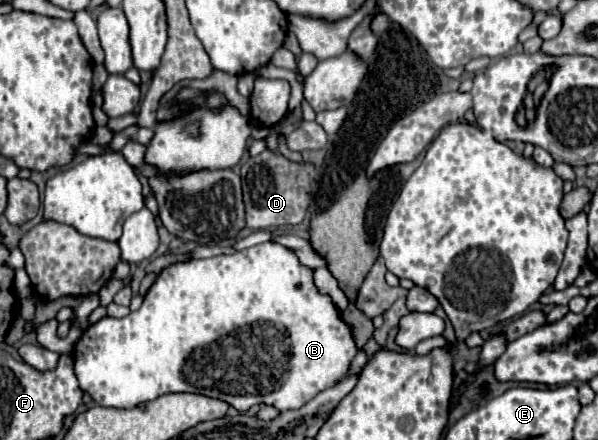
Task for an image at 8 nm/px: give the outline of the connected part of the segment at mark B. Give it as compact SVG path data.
M266 242L266 244L258 244L258 246L252 246L252 248L240 250L232 256L188 260L184 264L168 266L166 270L160 272L160 276L156 278L156 282L152 284L152 288L144 296L144 304L140 306L140 310L130 312L126 318L120 318L120 320L104 316L100 322L96 322L88 330L84 330L84 334L78 340L76 350L74 350L74 370L76 370L76 376L78 376L80 388L84 392L88 392L94 398L94 402L100 404L100 406L134 408L134 406L138 406L142 402L150 402L150 400L154 400L162 394L196 392L196 394L204 394L204 396L210 396L210 398L224 400L230 406L234 406L238 412L246 412L250 406L260 404L260 402L276 406L278 410L292 410L292 408L304 406L318 392L322 392L322 390L334 386L338 380L342 380L346 376L348 366L350 366L352 358L356 356L356 352L358 352L358 348L352 340L350 328L338 316L336 306L332 306L332 302L328 302L328 298L318 294L318 290L312 282L312 270L306 268L306 266L300 266L300 262L292 254L292 250L288 250L280 244L274 244L274 242Z

